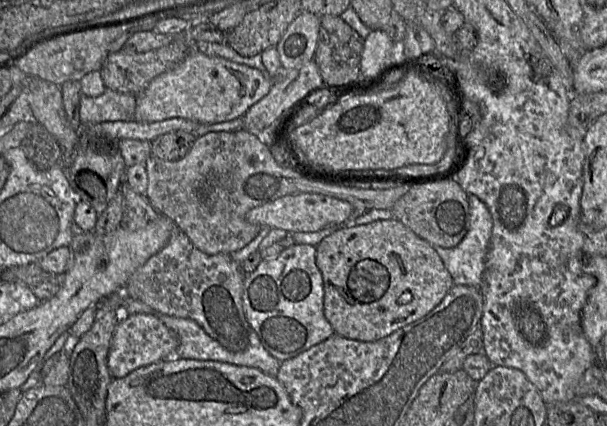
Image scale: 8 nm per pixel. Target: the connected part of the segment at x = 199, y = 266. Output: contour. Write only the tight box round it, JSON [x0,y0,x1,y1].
[125,225,259,352]

